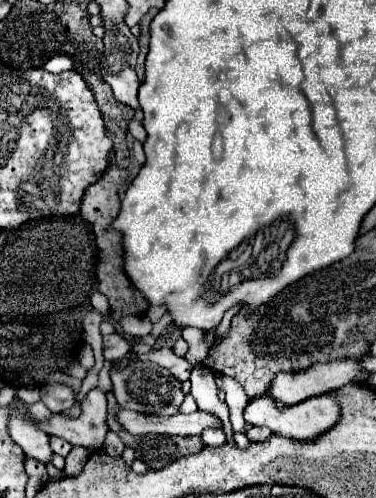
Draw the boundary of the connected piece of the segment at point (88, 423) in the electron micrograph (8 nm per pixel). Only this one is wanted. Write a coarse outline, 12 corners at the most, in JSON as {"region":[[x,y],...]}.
{"region":[[91,389],[77,419],[49,415],[33,423],[71,445],[101,449],[107,399]]}

